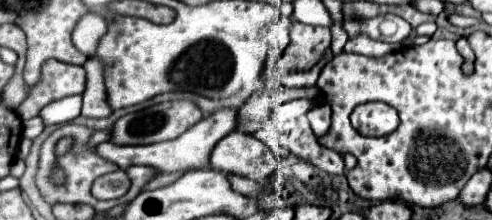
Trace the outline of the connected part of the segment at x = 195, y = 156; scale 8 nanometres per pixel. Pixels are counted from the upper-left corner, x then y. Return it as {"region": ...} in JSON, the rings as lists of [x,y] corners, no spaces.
{"region":[[[222,108],[210,116],[204,116],[196,126],[186,130],[180,138],[170,140],[170,142],[158,142],[158,144],[148,144],[148,146],[116,146],[112,142],[98,144],[98,154],[110,162],[116,162],[120,168],[128,168],[132,164],[148,164],[158,168],[160,172],[178,172],[186,168],[206,168],[210,162],[210,152],[220,142],[226,134],[236,130],[236,118],[238,118],[238,108]]]}

